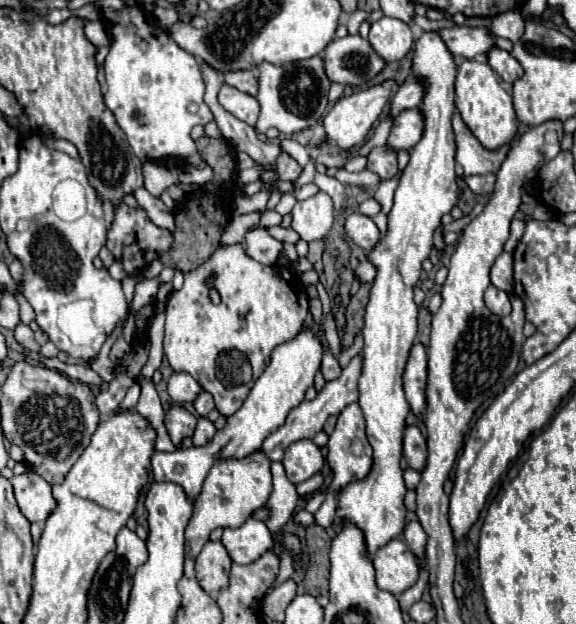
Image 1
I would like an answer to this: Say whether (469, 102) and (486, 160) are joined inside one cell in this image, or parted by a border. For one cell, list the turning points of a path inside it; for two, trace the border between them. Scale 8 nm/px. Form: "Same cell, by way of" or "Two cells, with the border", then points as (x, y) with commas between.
Two cells, with the border (455, 110), (460, 112), (464, 123), (472, 132), (472, 135), (488, 151), (495, 151), (496, 149), (509, 146)

